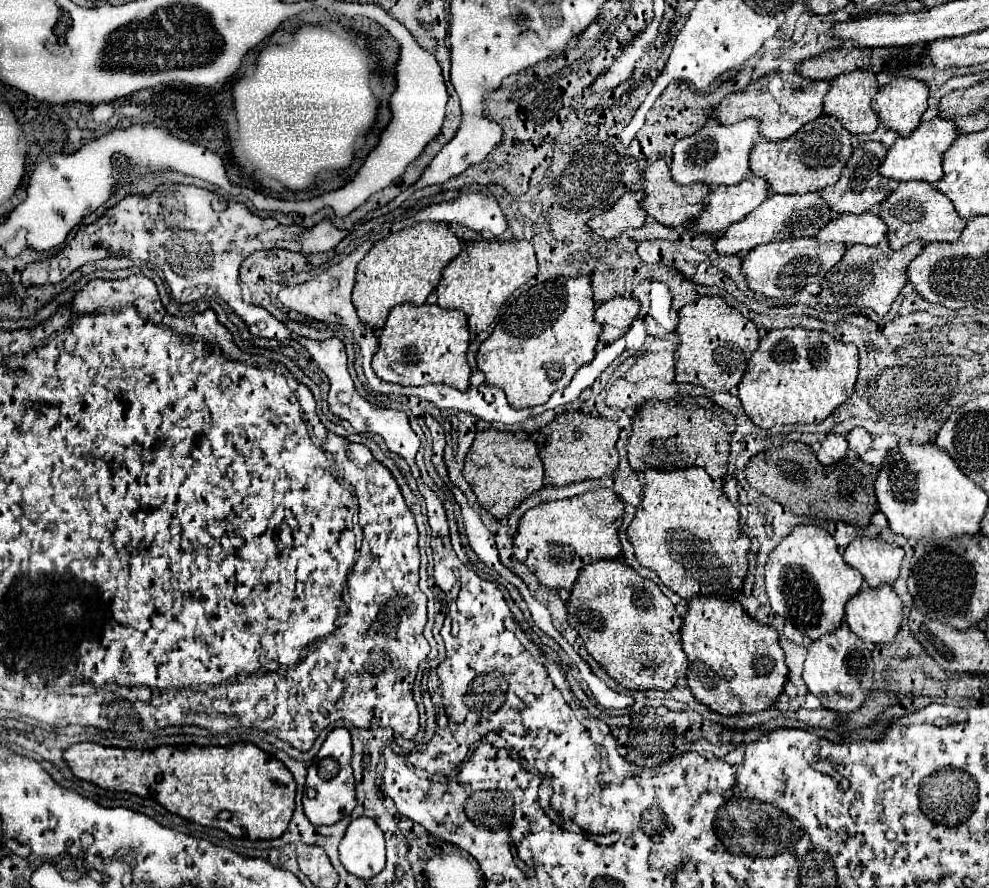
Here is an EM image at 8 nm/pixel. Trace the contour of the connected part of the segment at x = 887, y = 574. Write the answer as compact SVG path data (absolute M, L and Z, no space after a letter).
M858 538L844 550L844 562L858 570L870 588L892 584L900 576L904 550L878 538Z

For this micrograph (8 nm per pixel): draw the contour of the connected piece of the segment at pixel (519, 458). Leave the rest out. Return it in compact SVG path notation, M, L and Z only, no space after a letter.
M494 428L478 432L478 438L474 438L474 444L466 454L464 478L472 486L478 504L482 504L484 510L488 510L498 520L508 518L518 502L544 488L542 460L538 458L536 444L526 432L512 434Z

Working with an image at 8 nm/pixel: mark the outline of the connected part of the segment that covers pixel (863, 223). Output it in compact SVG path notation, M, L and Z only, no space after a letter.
M866 212L866 214L840 214L832 218L818 234L818 242L838 242L846 246L864 244L864 246L876 246L886 238L886 226L878 222L878 216Z

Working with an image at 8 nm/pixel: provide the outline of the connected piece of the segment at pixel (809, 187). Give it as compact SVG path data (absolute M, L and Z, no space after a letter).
M822 114L786 140L766 142L764 138L758 138L750 150L750 170L752 174L768 180L770 194L820 192L826 186L838 182L850 154L852 136L842 130L842 124L836 118L828 118L826 114Z

